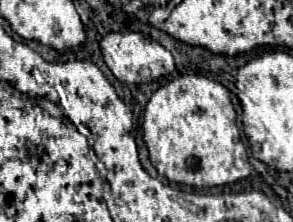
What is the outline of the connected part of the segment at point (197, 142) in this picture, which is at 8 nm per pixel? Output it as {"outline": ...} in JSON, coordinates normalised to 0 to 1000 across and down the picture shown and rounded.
{"outline":[[[611,338],[553,383],[491,491],[485,590],[519,743],[580,824],[693,856],[799,824],[860,770],[840,671],[819,644],[785,410],[703,342]]]}

